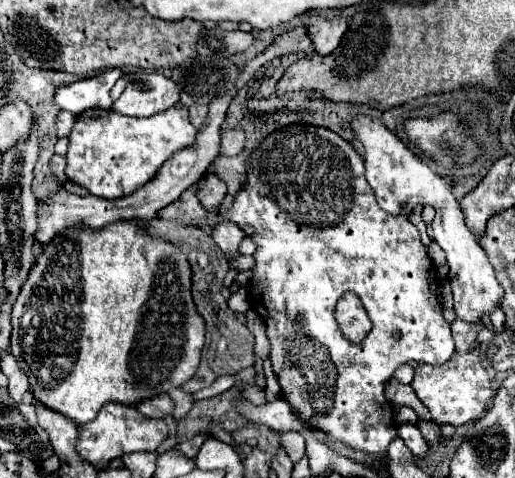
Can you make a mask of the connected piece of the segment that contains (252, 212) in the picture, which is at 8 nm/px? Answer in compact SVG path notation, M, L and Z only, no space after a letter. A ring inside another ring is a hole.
M287 125L287 127L271 133L267 139L263 139L259 149L251 157L249 181L241 189L241 193L237 193L235 203L227 213L227 219L237 223L247 233L247 237L253 239L253 243L257 247L253 253L255 267L253 267L253 277L249 281L249 303L263 317L263 321L267 325L267 337L271 341L271 361L273 361L275 377L281 385L281 395L289 401L293 411L303 421L307 421L315 431L323 431L325 435L339 439L341 443L345 443L347 447L355 449L355 451L379 453L379 455L387 453L389 443L397 437L397 425L393 421L391 403L385 399L385 383L393 377L393 373L399 365L405 365L411 360L421 364L442 365L445 361L449 361L449 357L455 351L455 345L451 339L451 329L449 329L449 323L443 319L443 307L439 303L437 269L427 255L427 247L421 243L419 229L411 223L409 215L387 215L385 211L381 211L381 207L377 205L377 199L371 191L371 185L365 179L363 157L355 151L355 147L349 141L341 139L337 133L333 133L329 129L315 127L315 125ZM349 291L361 299L361 303L373 323L373 329L367 333L367 337L361 343L351 343L347 337L343 337L343 331L335 319L335 305Z

